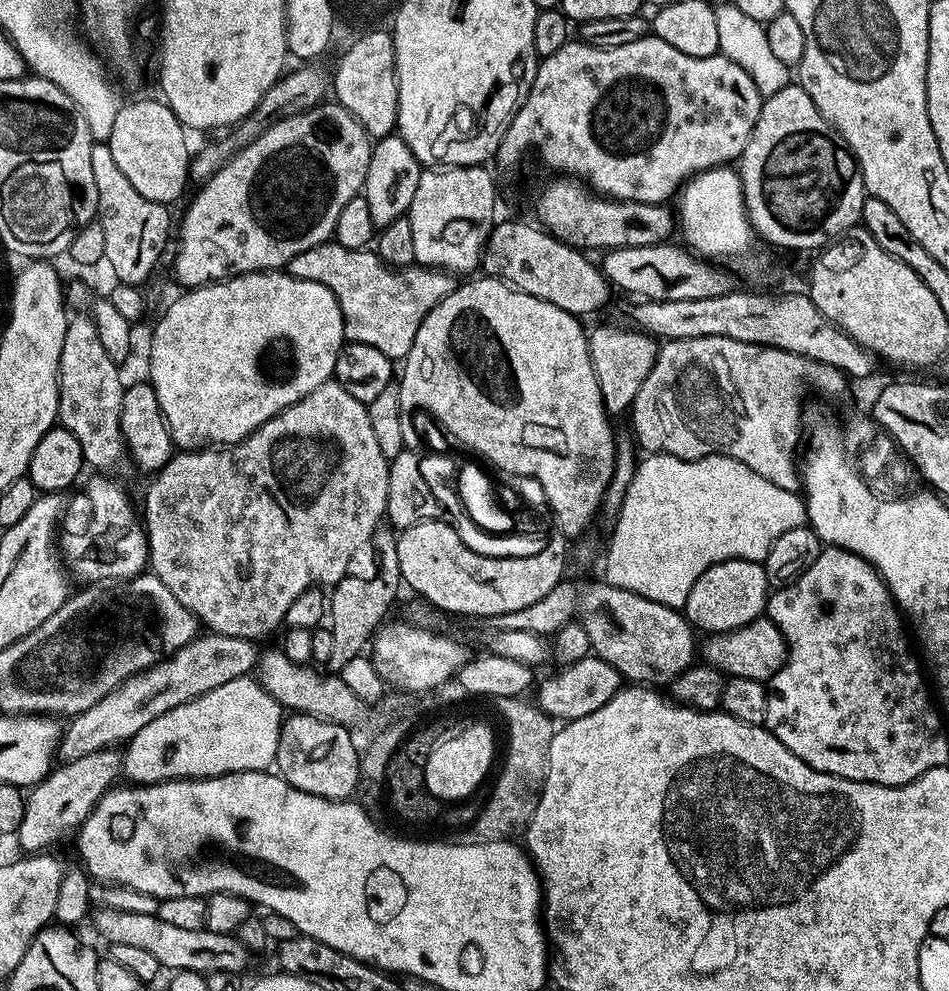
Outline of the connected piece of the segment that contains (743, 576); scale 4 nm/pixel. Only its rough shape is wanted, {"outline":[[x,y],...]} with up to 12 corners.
{"outline":[[763,563],[710,566],[682,611],[701,633],[761,619]]}

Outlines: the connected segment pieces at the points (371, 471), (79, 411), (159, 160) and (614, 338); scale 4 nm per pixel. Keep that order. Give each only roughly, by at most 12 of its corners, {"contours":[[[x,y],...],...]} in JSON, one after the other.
{"contours":[[[335,382],[149,479],[151,575],[260,642],[385,519]],[[91,315],[62,342],[58,424],[85,465],[126,456],[126,384]],[[163,99],[121,103],[106,143],[142,198],[190,184],[189,133]],[[635,326],[589,331],[609,417],[629,411],[658,340]]]}

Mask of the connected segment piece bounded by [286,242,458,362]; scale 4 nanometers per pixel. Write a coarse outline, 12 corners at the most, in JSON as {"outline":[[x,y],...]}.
{"outline":[[335,242],[286,271],[342,310],[345,341],[403,361],[426,314],[458,286]]}

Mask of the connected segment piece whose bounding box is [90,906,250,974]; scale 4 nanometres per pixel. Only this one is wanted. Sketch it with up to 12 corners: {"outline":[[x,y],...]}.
{"outline":[[156,912],[91,913],[105,945],[134,946],[161,969],[243,973],[239,935],[186,930]]}

